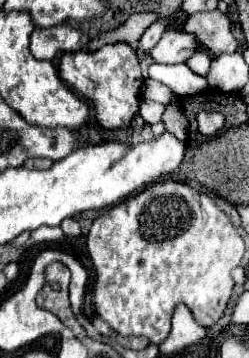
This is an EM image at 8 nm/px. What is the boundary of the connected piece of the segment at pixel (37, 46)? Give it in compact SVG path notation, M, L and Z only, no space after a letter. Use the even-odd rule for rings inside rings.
M56 25L52 29L34 29L30 35L30 53L34 59L42 59L42 61L52 61L58 53L66 53L72 51L72 45L80 45L80 49L88 43L88 37L84 33L80 33L78 29L70 27L70 25Z

